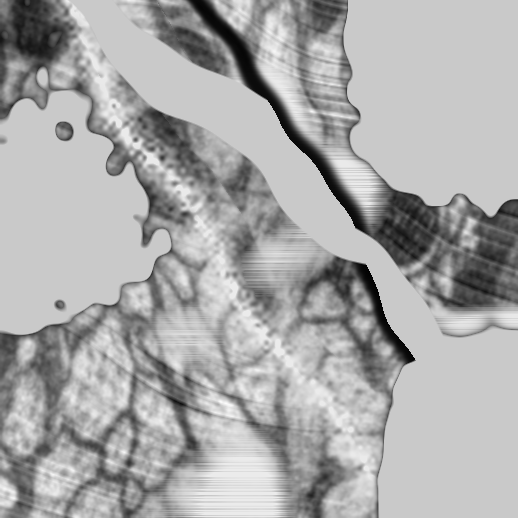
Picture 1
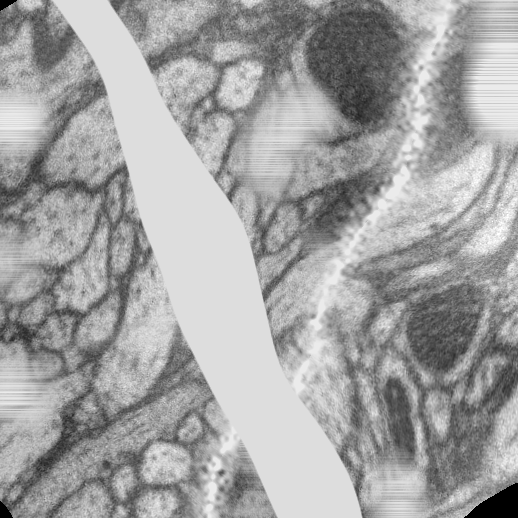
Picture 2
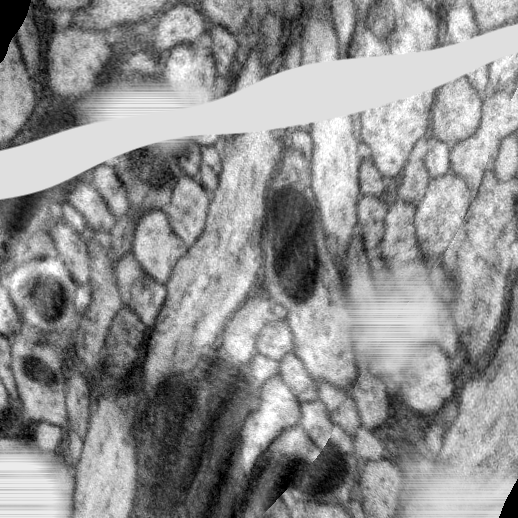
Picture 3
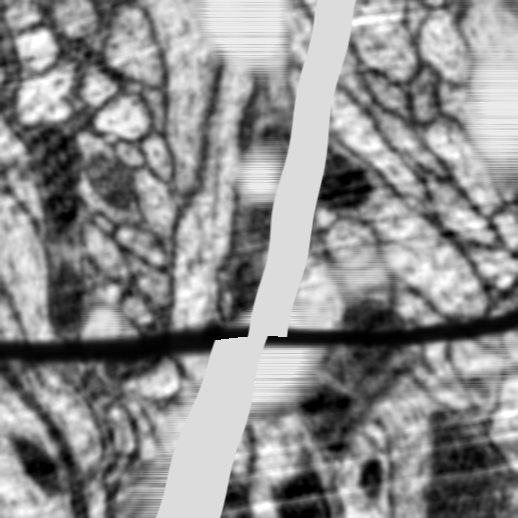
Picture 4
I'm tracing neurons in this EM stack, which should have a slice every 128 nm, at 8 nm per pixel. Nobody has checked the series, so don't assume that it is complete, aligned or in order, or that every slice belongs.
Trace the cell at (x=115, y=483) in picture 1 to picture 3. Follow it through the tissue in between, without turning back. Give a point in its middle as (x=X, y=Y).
(x=456, y=114)

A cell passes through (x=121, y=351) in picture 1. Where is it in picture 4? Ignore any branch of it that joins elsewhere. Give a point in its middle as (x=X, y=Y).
(x=441, y=44)

